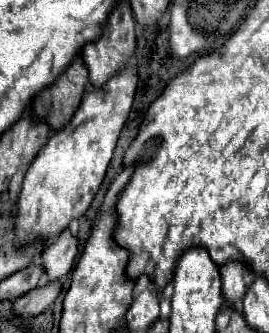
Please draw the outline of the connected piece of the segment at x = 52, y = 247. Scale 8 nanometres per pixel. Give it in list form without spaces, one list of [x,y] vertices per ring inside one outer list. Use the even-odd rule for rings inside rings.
[[[62,231],[56,241],[46,245],[42,251],[42,269],[48,281],[60,281],[68,275],[78,253],[78,241],[68,231]]]

